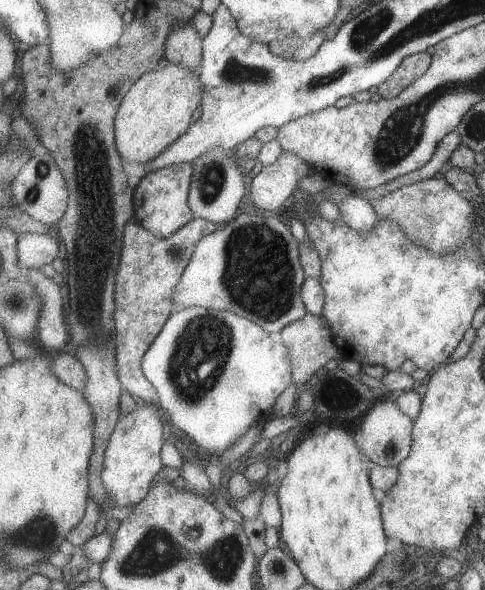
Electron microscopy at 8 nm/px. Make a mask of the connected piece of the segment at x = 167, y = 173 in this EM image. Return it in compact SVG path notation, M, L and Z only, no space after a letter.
M192 162L171 164L147 174L135 187L134 219L161 239L173 236L182 227L190 224L196 218L188 202L193 174Z

